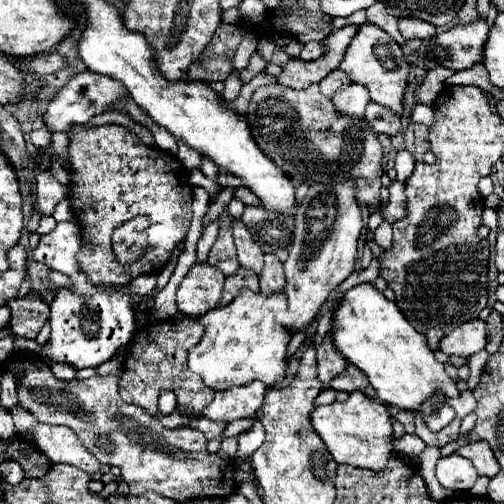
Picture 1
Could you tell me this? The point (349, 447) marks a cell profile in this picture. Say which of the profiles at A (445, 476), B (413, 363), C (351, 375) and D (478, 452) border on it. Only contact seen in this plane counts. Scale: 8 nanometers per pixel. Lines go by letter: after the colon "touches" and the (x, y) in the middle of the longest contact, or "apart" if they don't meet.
A: apart
B: touches (382, 403)
C: touches (363, 393)
D: apart

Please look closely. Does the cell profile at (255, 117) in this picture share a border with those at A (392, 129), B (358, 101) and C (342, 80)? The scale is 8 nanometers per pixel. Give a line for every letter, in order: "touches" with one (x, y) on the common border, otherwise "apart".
A: touches (370, 125)
B: touches (343, 113)
C: touches (322, 92)

